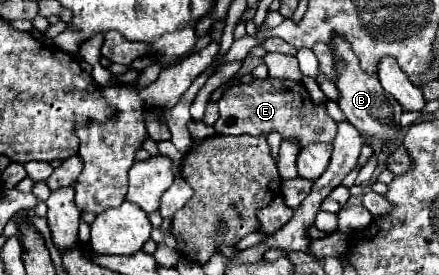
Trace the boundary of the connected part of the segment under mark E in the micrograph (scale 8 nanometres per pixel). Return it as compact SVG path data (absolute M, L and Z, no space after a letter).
M253 80L249 84L235 84L223 90L219 100L217 134L271 134L279 132L281 138L295 138L299 146L311 142L333 142L337 134L337 122L327 116L325 104L313 104L307 88L293 80Z

